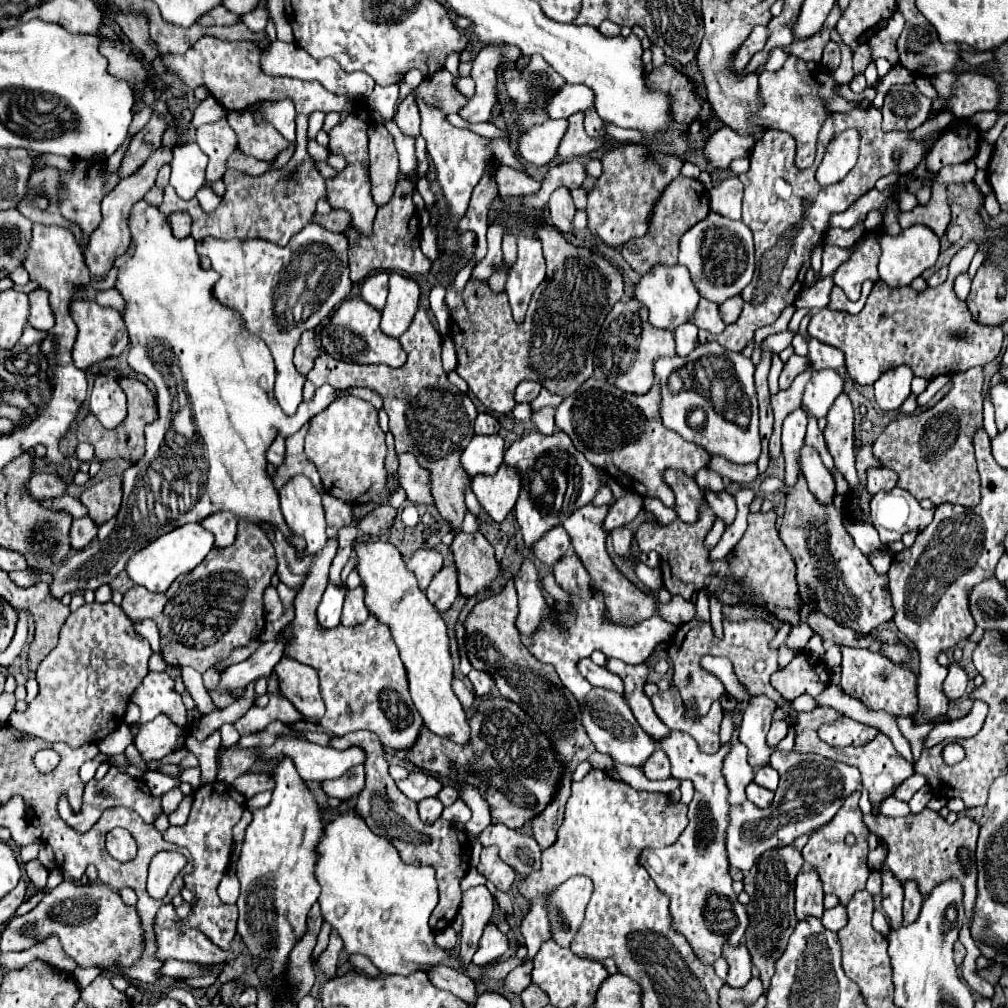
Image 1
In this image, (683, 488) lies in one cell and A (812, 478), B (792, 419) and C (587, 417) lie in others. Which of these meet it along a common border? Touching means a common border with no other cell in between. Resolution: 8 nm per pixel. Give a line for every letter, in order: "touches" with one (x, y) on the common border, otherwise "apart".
A: apart
B: apart
C: touches (668, 485)

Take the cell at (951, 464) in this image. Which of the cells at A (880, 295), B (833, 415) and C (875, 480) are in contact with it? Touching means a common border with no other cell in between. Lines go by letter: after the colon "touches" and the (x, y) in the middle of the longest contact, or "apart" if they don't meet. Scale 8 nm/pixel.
A: touches (966, 369)
B: touches (856, 472)
C: touches (879, 467)

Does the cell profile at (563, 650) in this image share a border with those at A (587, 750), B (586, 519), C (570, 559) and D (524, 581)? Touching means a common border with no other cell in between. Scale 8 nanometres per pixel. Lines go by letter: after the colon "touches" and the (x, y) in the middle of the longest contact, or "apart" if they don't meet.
A: touches (555, 673)
B: touches (637, 620)
C: touches (582, 598)
D: touches (536, 625)

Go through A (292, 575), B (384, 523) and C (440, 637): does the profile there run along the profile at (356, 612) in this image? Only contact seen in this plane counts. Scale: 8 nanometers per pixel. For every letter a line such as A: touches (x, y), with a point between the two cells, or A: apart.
A: apart
B: apart
C: touches (363, 601)

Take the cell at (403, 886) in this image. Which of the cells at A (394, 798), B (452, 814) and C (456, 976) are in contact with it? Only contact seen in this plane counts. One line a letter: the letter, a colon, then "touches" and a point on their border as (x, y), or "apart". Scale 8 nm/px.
A: touches (405, 862)
B: apart
C: touches (438, 963)

